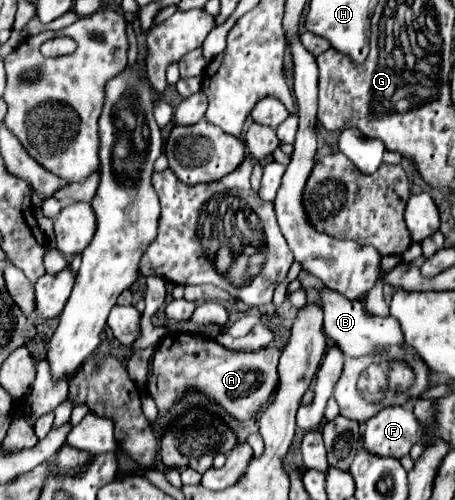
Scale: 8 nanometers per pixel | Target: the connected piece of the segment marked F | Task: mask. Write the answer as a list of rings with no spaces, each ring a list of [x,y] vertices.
[[[389,406],[371,418],[371,430],[365,430],[367,446],[363,448],[371,454],[391,456],[399,460],[401,456],[409,454],[419,436],[421,424],[413,412],[405,410],[403,406]]]

